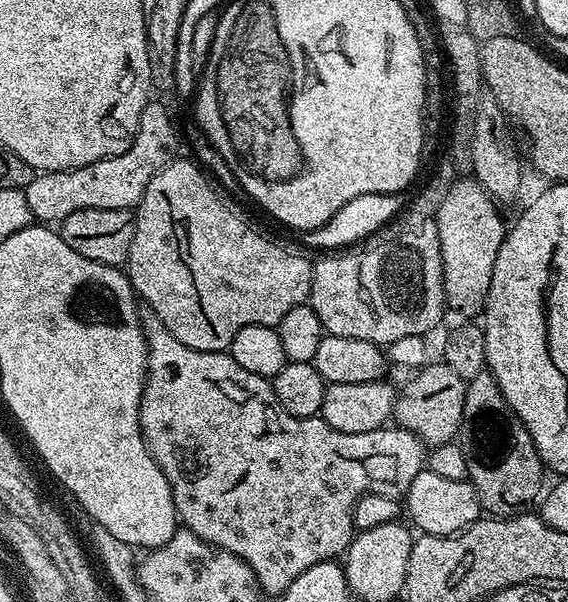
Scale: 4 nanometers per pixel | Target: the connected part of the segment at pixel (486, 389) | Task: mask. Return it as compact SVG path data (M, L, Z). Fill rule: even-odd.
M490 373L467 379L458 441L466 456L467 481L478 492L481 511L493 518L523 514L541 497L546 467L534 448L530 432L506 404L498 380Z

